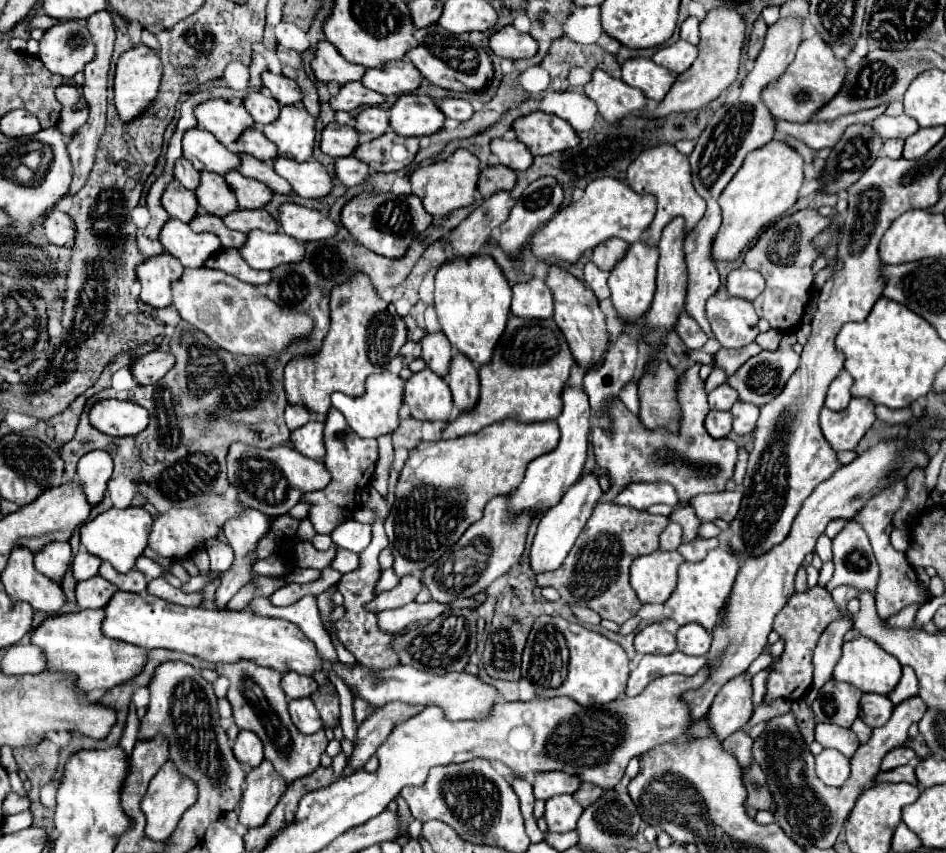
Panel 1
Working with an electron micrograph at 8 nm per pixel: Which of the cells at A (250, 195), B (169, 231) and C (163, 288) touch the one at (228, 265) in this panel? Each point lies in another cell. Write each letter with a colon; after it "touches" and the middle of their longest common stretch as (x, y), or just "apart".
A: apart
B: touches (210, 255)
C: apart

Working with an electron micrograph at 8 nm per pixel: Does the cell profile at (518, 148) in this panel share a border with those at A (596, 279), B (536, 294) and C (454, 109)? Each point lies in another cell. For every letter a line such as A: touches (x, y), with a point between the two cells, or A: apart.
A: apart
B: apart
C: apart

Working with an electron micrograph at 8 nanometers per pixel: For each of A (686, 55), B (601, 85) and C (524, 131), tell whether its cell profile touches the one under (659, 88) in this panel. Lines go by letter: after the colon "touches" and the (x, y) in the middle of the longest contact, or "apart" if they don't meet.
A: touches (664, 66)
B: touches (636, 88)
C: apart

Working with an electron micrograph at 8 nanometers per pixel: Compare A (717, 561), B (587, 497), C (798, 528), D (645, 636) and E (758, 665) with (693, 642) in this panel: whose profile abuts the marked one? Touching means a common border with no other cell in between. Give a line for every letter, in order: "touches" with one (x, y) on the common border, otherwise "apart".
A: touches (698, 624)
B: apart
C: touches (710, 645)
D: touches (676, 642)
E: apart

